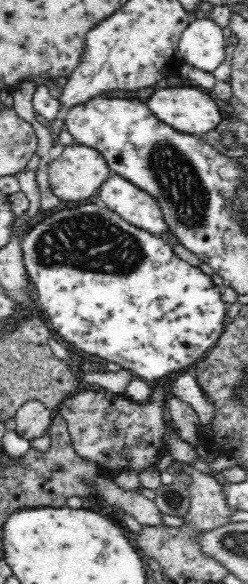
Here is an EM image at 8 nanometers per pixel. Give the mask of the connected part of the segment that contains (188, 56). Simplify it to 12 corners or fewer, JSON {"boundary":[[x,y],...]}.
{"boundary":[[196,18],[182,31],[178,57],[212,74],[226,57],[222,28]]}

